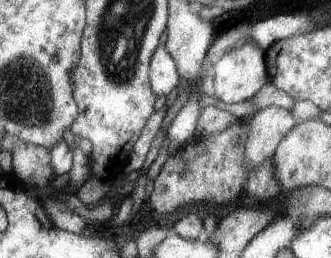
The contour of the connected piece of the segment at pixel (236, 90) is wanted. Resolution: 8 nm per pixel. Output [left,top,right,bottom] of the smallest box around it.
[210,40,270,104]

